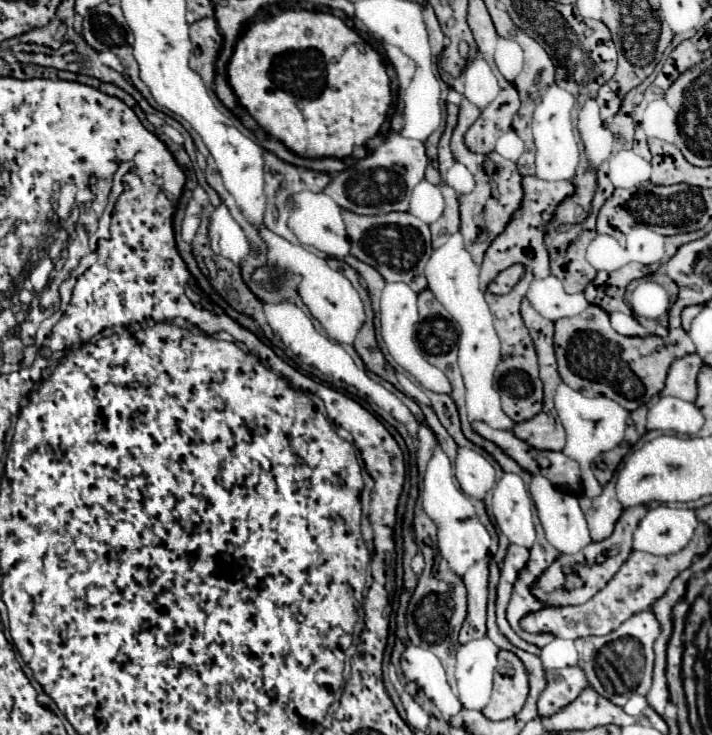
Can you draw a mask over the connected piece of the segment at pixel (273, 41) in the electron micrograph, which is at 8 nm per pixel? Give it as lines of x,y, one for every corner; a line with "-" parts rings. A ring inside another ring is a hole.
287,8
279,16
255,22
237,40
229,60
229,84
239,104
273,138
305,158
347,158
353,146
365,146
381,130
393,104
391,80
381,56
341,18
329,12

